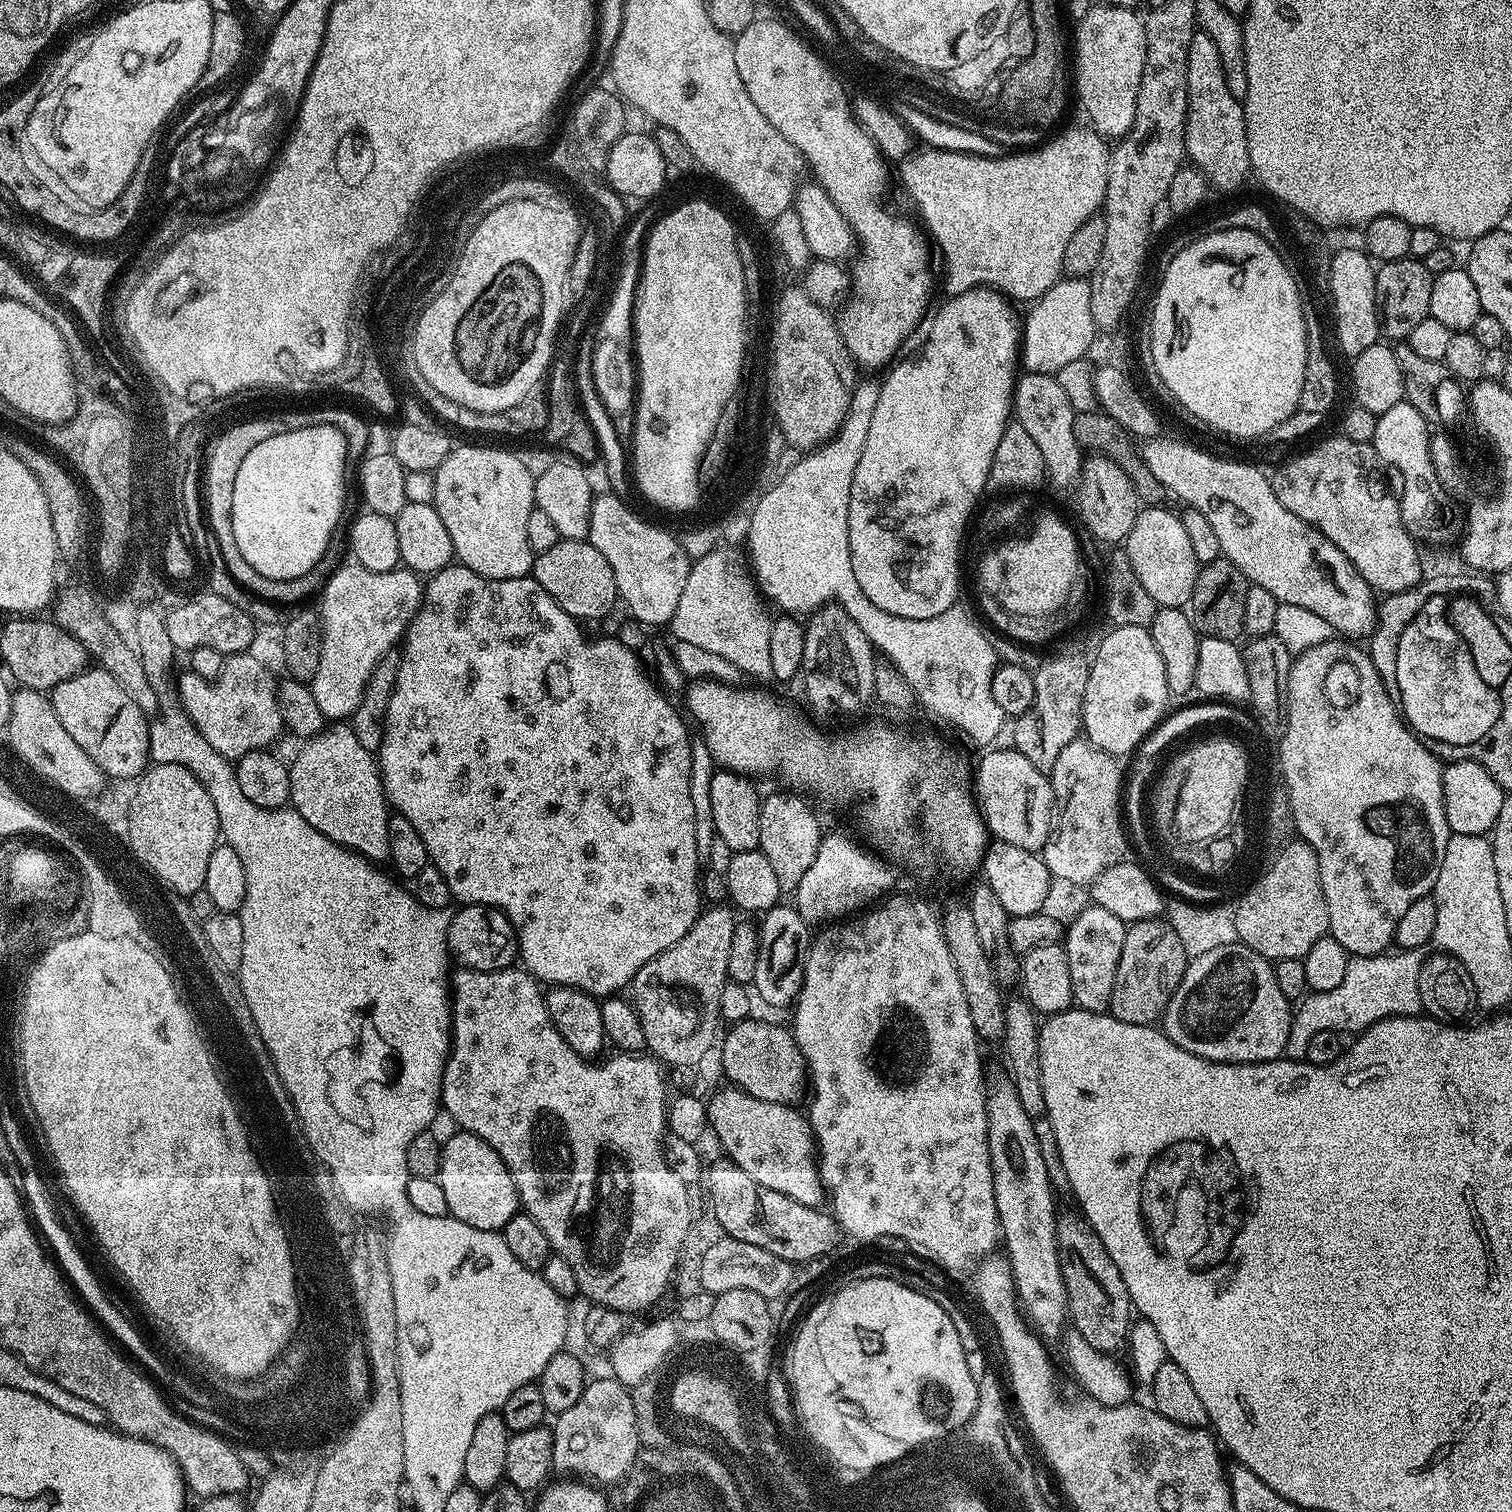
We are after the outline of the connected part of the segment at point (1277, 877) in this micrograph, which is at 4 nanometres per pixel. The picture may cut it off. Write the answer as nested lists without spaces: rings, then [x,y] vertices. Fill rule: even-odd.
[[[1292,840],[1291,848],[1281,856],[1272,872],[1253,888],[1251,896],[1241,904],[1239,913],[1239,932],[1244,936],[1244,945],[1258,955],[1265,956],[1268,961],[1299,960],[1318,942],[1318,938],[1329,935],[1328,915],[1326,914],[1326,898],[1322,894],[1322,882],[1318,870],[1318,858],[1314,850],[1308,851],[1303,840]]]

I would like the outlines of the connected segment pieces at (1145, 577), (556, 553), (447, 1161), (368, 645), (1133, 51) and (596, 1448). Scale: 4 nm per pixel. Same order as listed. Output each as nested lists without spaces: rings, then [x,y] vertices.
[[[1148,506],[1141,510],[1128,535],[1126,551],[1130,566],[1134,566],[1134,574],[1138,574],[1138,582],[1142,582],[1146,594],[1150,594],[1150,598],[1154,598],[1159,607],[1184,608],[1191,601],[1194,582],[1202,566],[1194,558],[1190,537],[1186,535],[1186,526],[1182,526],[1180,516],[1172,513],[1168,506]]]
[[[560,539],[554,546],[550,546],[550,550],[539,553],[533,559],[530,575],[577,622],[598,622],[618,604],[614,570],[610,570],[610,562],[606,562],[606,558],[602,558],[602,554],[598,554],[598,550],[594,550],[594,546],[587,540]]]
[[[463,1130],[442,1144],[438,1179],[446,1194],[446,1206],[450,1215],[461,1224],[478,1230],[500,1232],[518,1215],[520,1196],[514,1186],[510,1170],[498,1158],[498,1154],[474,1134]]]
[[[355,562],[341,563],[328,578],[328,585],[324,587],[322,595],[319,597],[320,605],[318,611],[322,621],[320,630],[320,657],[318,658],[318,674],[314,674],[310,685],[314,700],[318,704],[318,709],[322,714],[332,722],[344,722],[351,717],[352,713],[360,706],[361,700],[364,699],[364,688],[368,685],[368,679],[372,677],[372,671],[378,666],[378,662],[387,652],[393,651],[401,643],[402,637],[408,631],[408,623],[416,616],[416,611],[424,603],[425,585],[422,583],[421,577],[417,573],[412,572],[409,568],[397,566],[391,572],[375,572],[374,570],[366,570],[366,566]]]
[[[1097,3],[1089,12],[1075,25],[1076,27],[1076,96],[1080,99],[1080,104],[1084,107],[1084,112],[1088,115],[1087,123],[1095,131],[1105,138],[1123,138],[1125,134],[1134,126],[1134,114],[1138,110],[1138,88],[1142,86],[1142,70],[1146,66],[1146,30],[1144,21],[1139,11],[1130,8],[1119,8],[1118,6],[1102,6]]]
[[[612,1378],[585,1383],[578,1402],[555,1417],[552,1466],[557,1473],[601,1485],[604,1480],[616,1479],[627,1468],[634,1448],[634,1436],[628,1436],[633,1434],[632,1409],[621,1398],[617,1384]]]

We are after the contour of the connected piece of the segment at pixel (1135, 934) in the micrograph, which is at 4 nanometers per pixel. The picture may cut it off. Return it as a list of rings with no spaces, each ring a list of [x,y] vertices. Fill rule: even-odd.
[[[1164,918],[1127,925],[1122,958],[1118,958],[1118,974],[1114,978],[1110,1014],[1122,1022],[1155,1025],[1163,1017],[1174,990],[1178,990],[1188,962],[1181,939]]]

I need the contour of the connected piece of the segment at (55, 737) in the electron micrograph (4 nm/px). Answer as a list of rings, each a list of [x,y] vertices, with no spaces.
[[[33,688],[13,691],[10,735],[16,748],[28,761],[63,785],[68,792],[90,793],[100,788],[100,776],[96,773],[90,754],[86,754],[86,750],[82,750],[82,746],[78,746],[78,742],[74,742],[66,730],[62,730],[62,722],[58,722],[58,714],[54,714],[54,706],[45,693]]]

